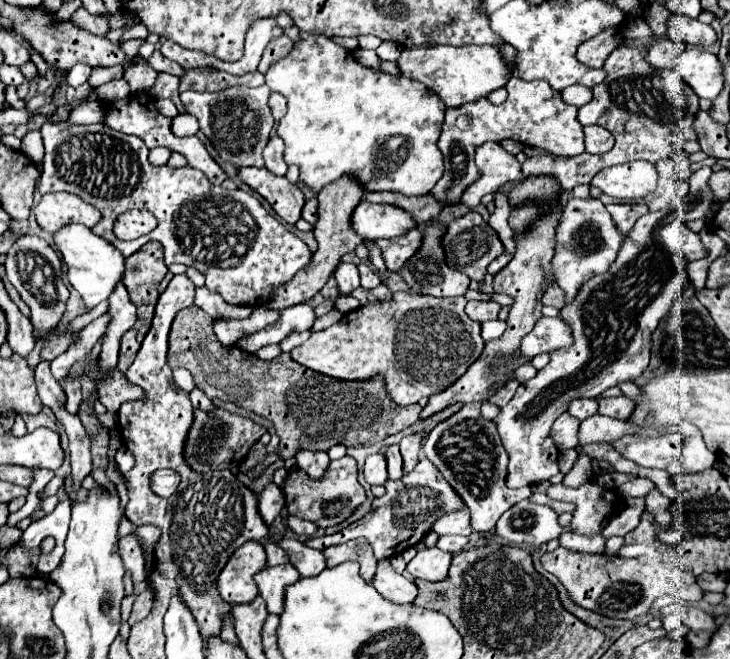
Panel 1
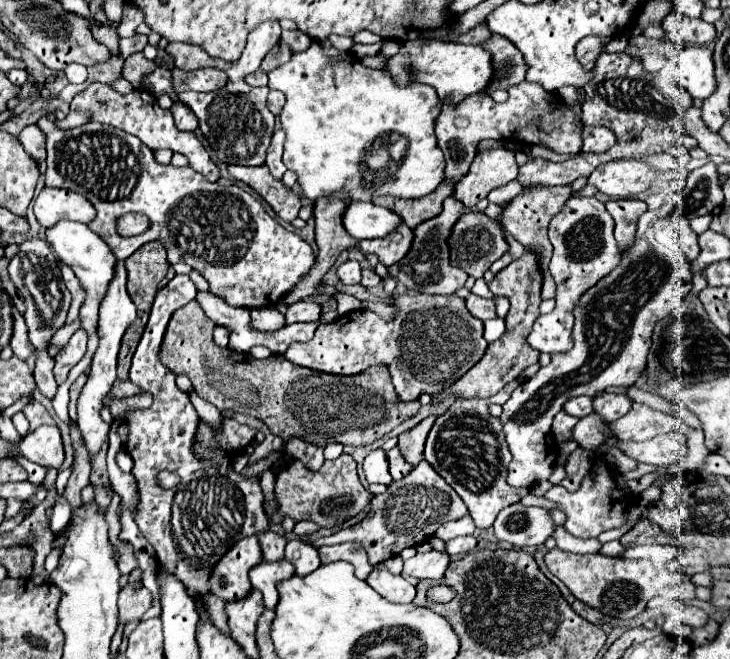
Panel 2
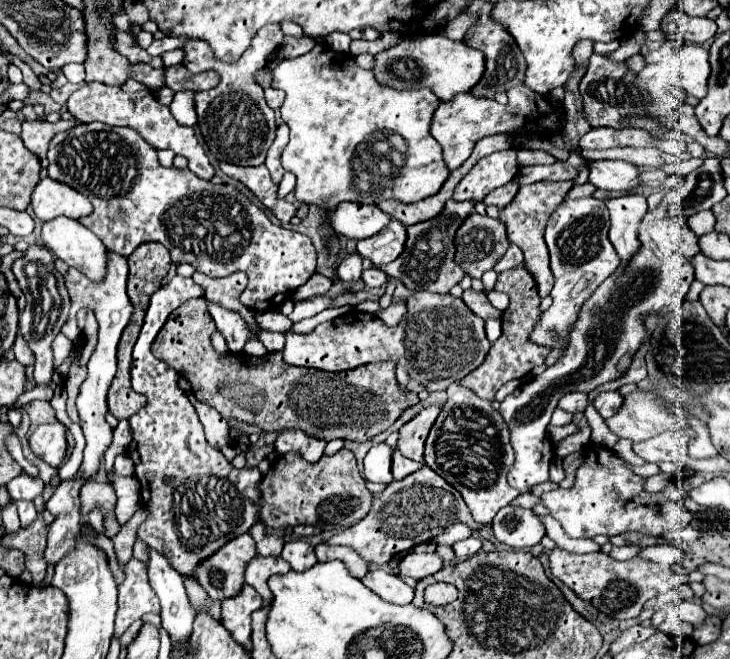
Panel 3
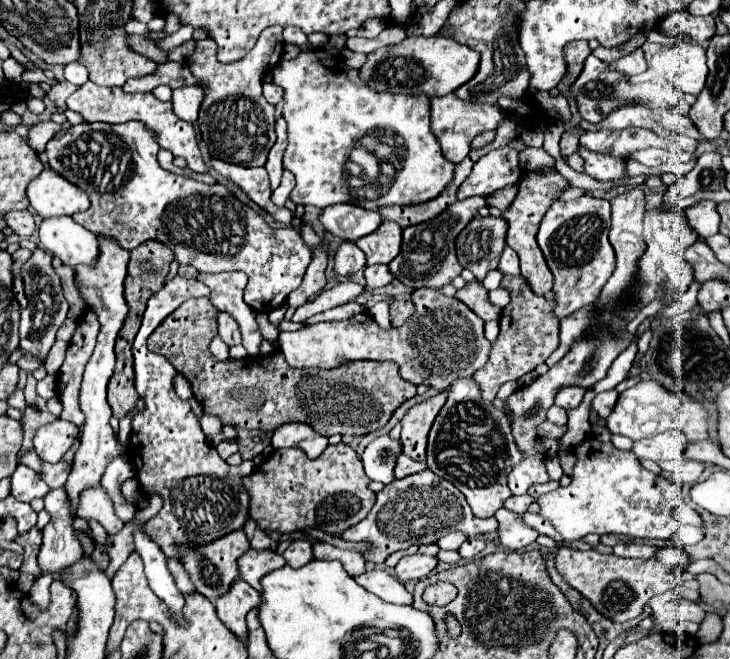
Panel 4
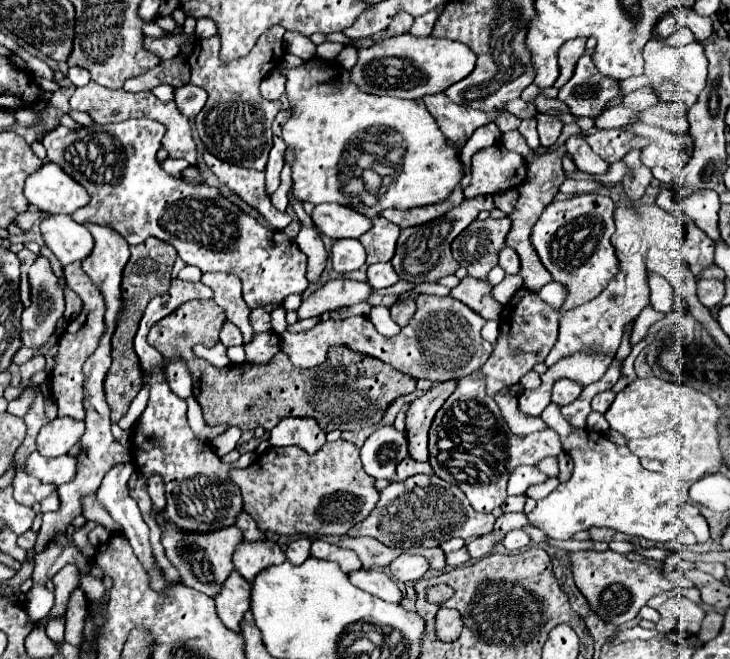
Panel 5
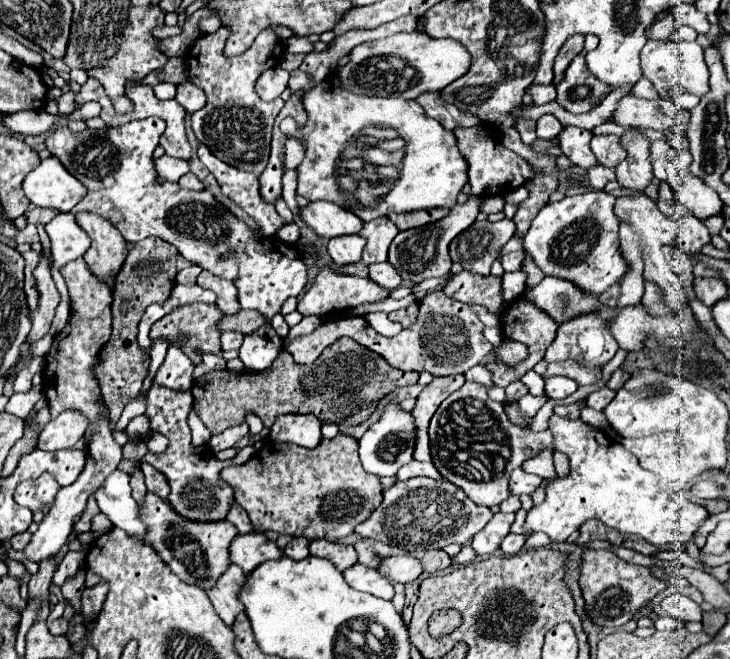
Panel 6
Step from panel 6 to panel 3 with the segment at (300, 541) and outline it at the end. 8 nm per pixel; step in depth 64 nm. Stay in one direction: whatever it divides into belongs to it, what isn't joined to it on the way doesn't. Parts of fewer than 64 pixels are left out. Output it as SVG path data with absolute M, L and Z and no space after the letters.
M292 540L292 542L286 542L284 544L284 550L282 550L282 558L292 566L292 570L296 572L302 572L302 570L308 570L312 568L312 564L316 564L316 556L314 556L314 548L304 542L304 540Z

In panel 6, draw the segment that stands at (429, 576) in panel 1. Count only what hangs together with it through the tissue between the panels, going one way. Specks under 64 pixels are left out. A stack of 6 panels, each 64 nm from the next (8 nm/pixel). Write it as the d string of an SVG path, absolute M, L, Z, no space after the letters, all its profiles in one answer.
M384 556L380 558L378 572L390 582L412 582L422 574L422 564L412 556Z

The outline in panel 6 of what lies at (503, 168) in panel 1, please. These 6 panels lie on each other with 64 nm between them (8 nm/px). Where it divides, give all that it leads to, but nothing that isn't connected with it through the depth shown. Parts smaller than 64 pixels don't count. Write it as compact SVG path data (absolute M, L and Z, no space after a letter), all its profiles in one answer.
M482 124L472 126L472 128L454 128L454 134L458 138L460 154L464 154L464 158L470 164L470 186L472 186L474 194L478 194L478 196L494 196L494 194L506 196L512 190L516 190L518 186L536 178L536 170L522 156L504 148L498 136L496 138L484 136Z

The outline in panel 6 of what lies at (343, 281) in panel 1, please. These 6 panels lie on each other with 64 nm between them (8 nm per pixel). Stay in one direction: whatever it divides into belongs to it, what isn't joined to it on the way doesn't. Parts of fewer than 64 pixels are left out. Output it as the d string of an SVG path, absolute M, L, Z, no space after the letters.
M360 234L338 236L328 242L328 254L336 264L358 262L362 256L362 248L364 248L364 238Z

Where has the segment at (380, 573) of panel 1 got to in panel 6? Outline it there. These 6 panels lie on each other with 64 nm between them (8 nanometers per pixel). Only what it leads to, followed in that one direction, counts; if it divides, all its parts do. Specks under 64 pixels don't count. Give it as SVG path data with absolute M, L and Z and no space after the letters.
M356 562L354 566L346 568L342 572L342 576L352 588L356 588L360 592L368 592L368 594L384 598L384 600L390 600L394 596L392 584L376 568L368 568L368 566Z

